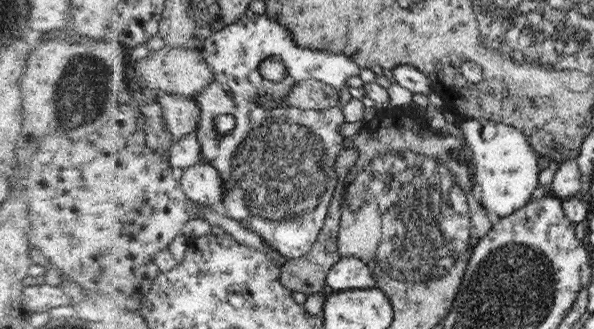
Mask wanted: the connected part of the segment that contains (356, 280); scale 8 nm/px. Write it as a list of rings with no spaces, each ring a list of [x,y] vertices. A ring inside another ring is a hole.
[[[357,256],[342,258],[329,272],[328,285],[333,291],[368,290],[376,287],[376,278],[368,264]]]

